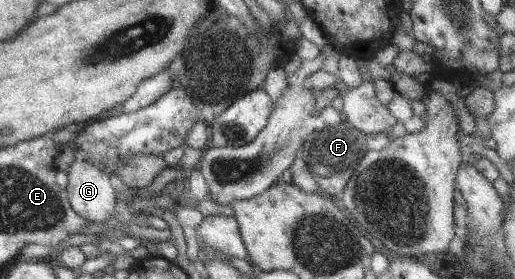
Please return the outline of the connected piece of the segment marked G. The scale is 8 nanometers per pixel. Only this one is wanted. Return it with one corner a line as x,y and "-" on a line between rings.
73,160
66,173
68,183
65,190
67,201
69,206
73,208
73,212
79,214
87,222
106,223
108,220
115,219
114,205
117,193
111,187
108,175
85,160

